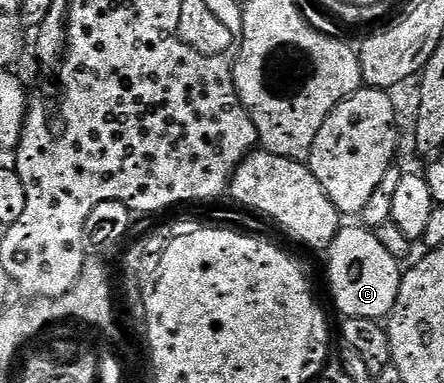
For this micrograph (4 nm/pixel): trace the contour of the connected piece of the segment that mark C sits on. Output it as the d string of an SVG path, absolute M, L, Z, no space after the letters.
M362 225L340 226L326 255L327 279L331 282L331 295L335 298L335 307L340 311L340 316L386 320L395 308L404 268L400 260L395 259L385 245L381 245L378 234Z

